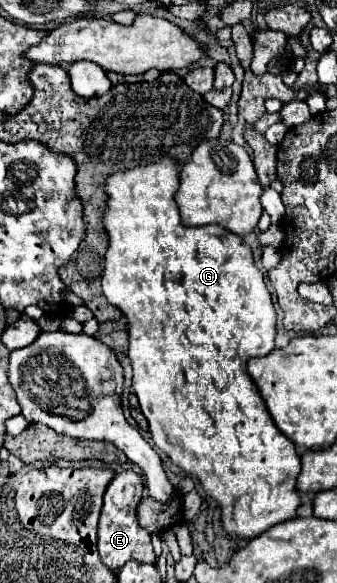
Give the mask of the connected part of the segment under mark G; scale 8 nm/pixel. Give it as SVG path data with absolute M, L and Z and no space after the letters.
M160 159L150 165L142 165L138 169L128 169L122 173L114 173L106 179L104 191L108 195L106 201L106 211L104 211L104 229L108 233L108 249L104 255L104 275L102 275L102 291L104 297L108 299L110 305L118 307L122 315L128 319L128 335L130 335L130 349L128 357L134 369L134 379L132 387L134 393L140 401L140 409L144 417L148 419L148 429L152 435L152 441L156 443L158 449L162 449L174 465L178 465L182 471L192 473L200 479L204 485L206 493L214 497L220 507L222 507L222 525L230 535L236 537L256 537L268 527L288 521L296 517L296 509L300 505L300 497L296 491L296 477L300 473L300 457L296 453L294 443L284 437L278 427L274 425L256 385L252 383L248 371L246 371L246 361L252 357L268 355L274 349L274 335L276 335L276 313L272 305L270 291L266 287L262 271L254 265L254 255L252 249L236 235L230 233L228 229L220 225L210 225L202 229L190 229L180 223L180 211L174 201L174 193L178 191L180 185L180 169L182 165L176 163L176 159Z

